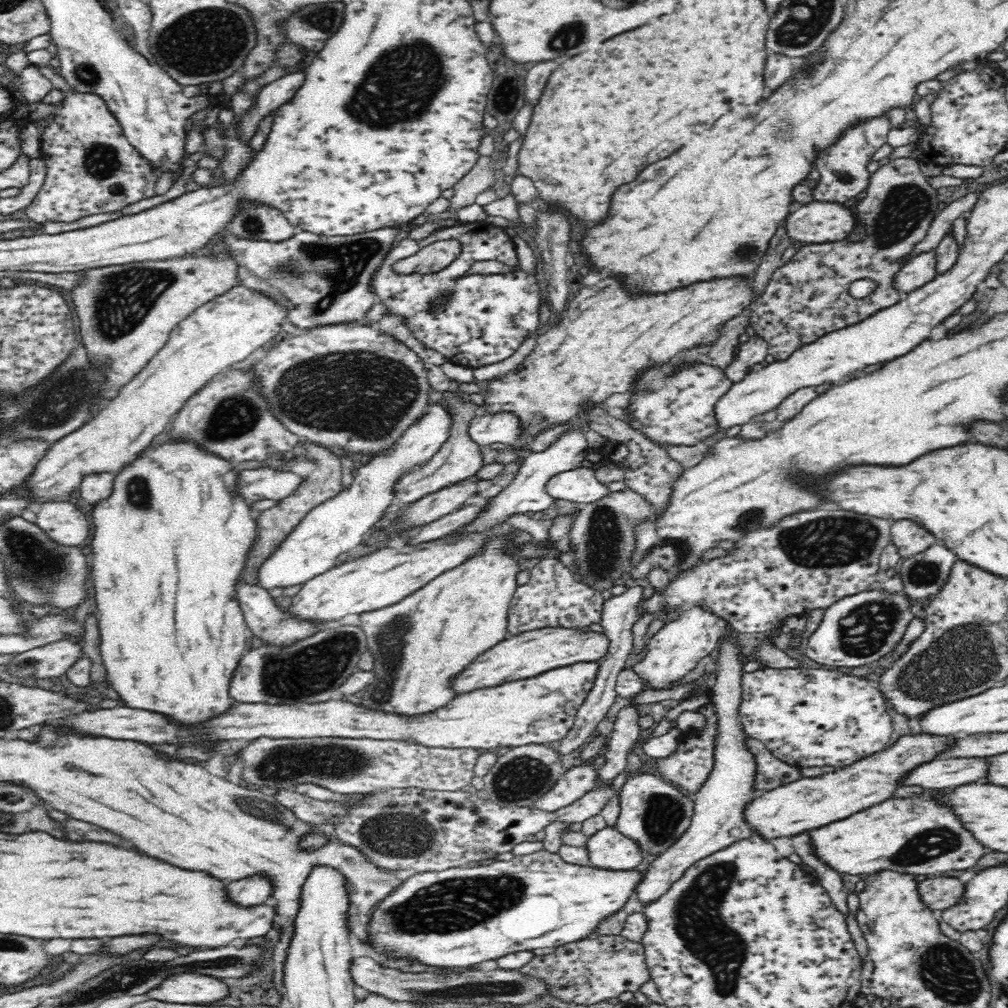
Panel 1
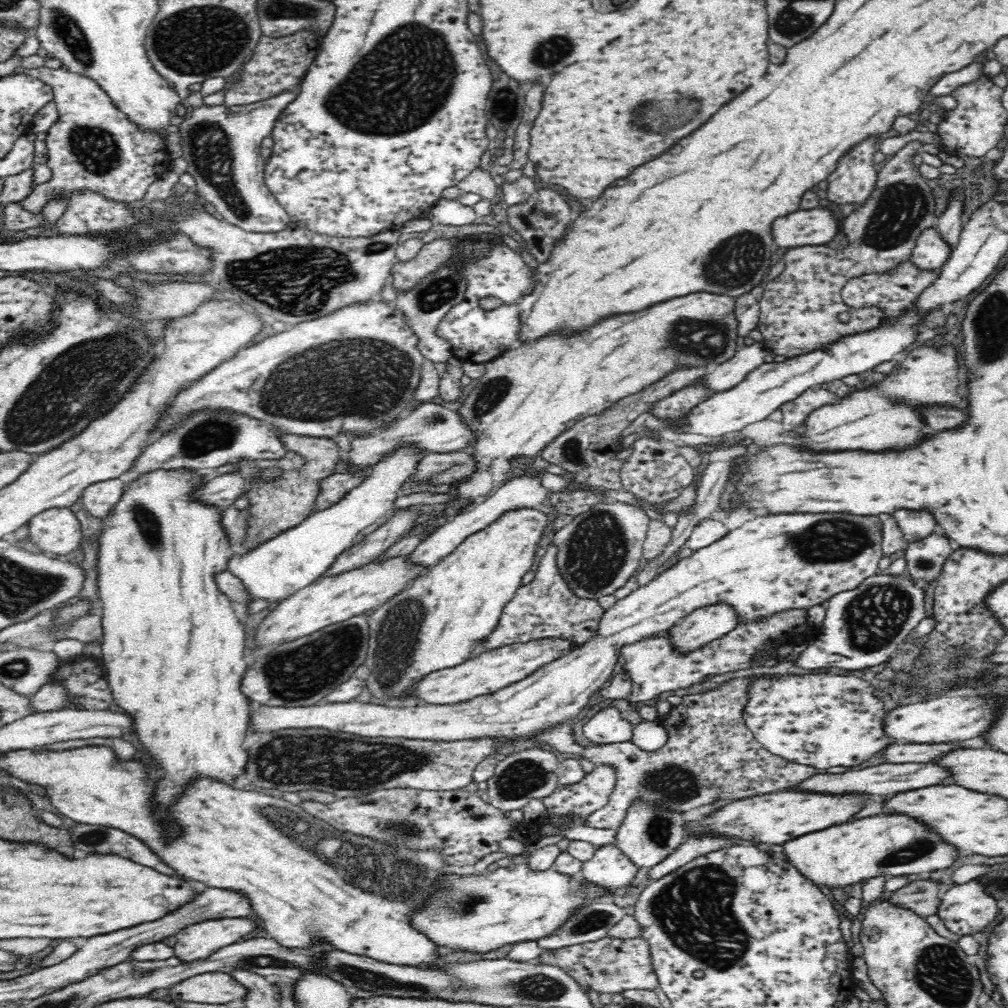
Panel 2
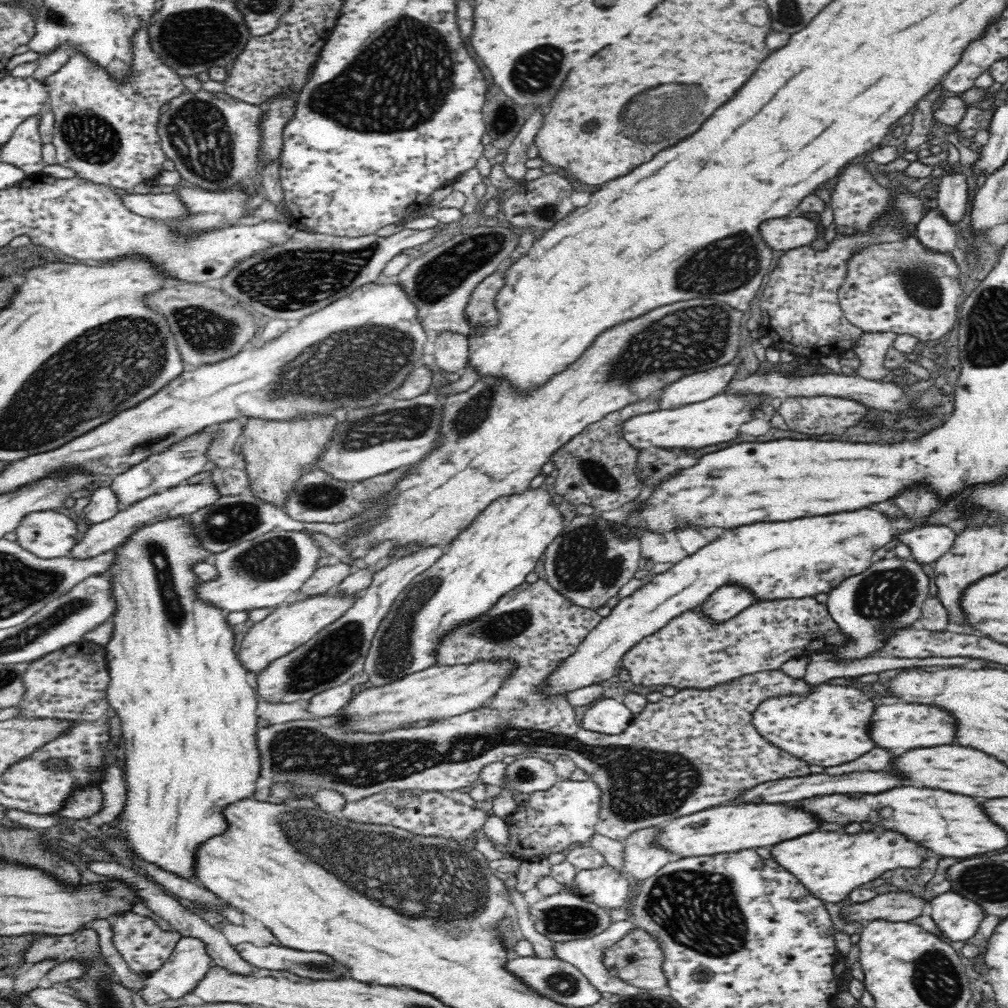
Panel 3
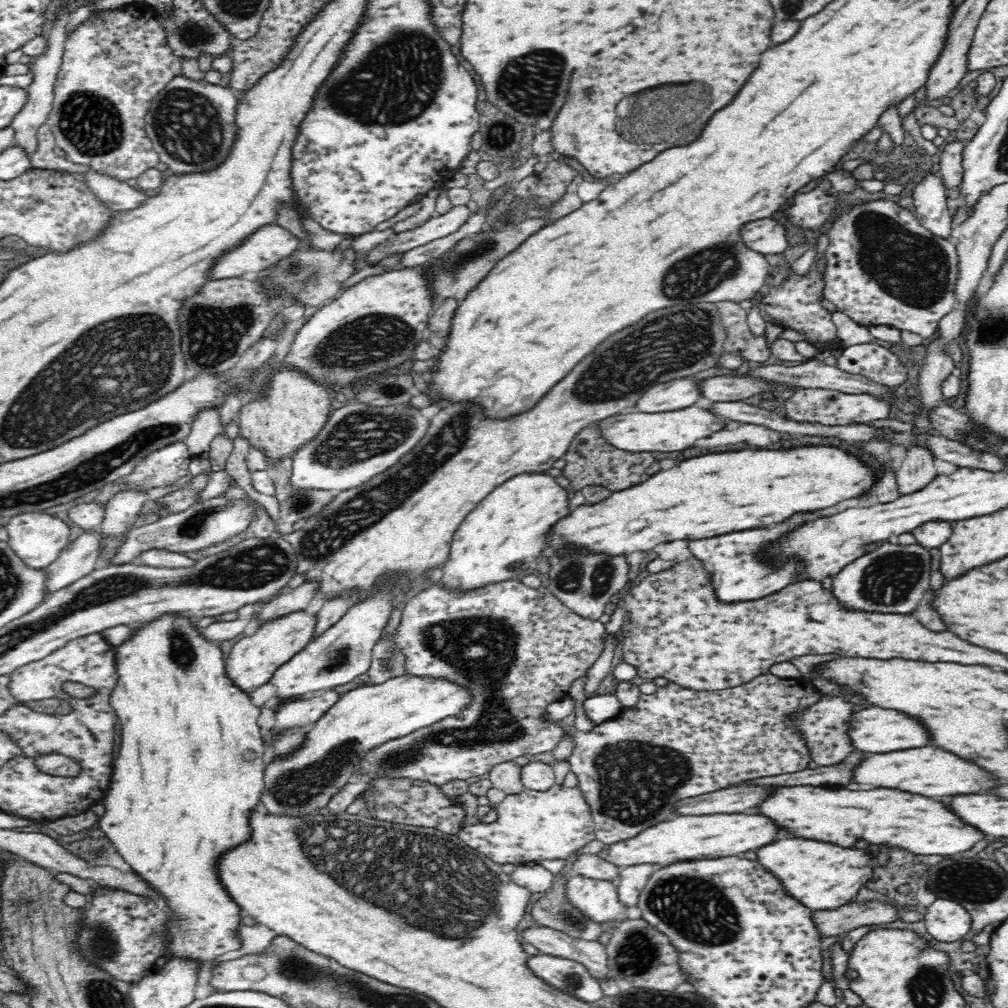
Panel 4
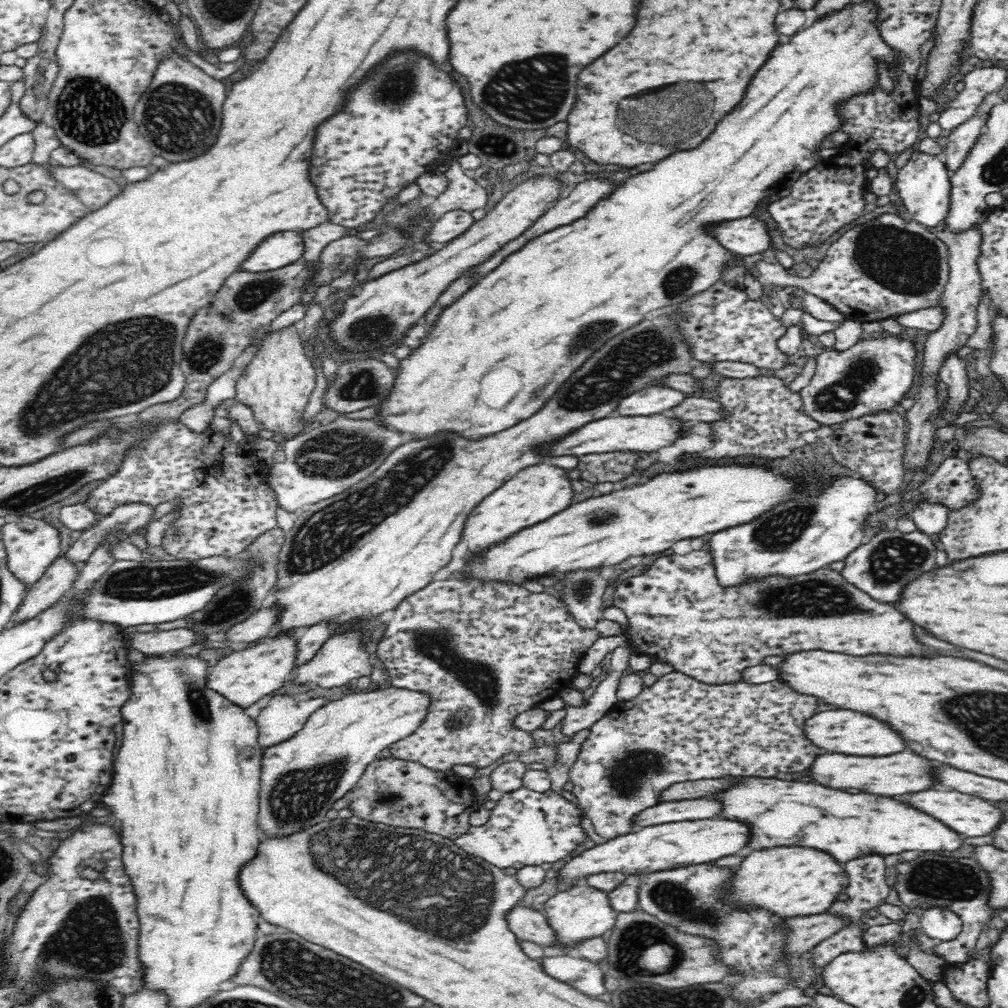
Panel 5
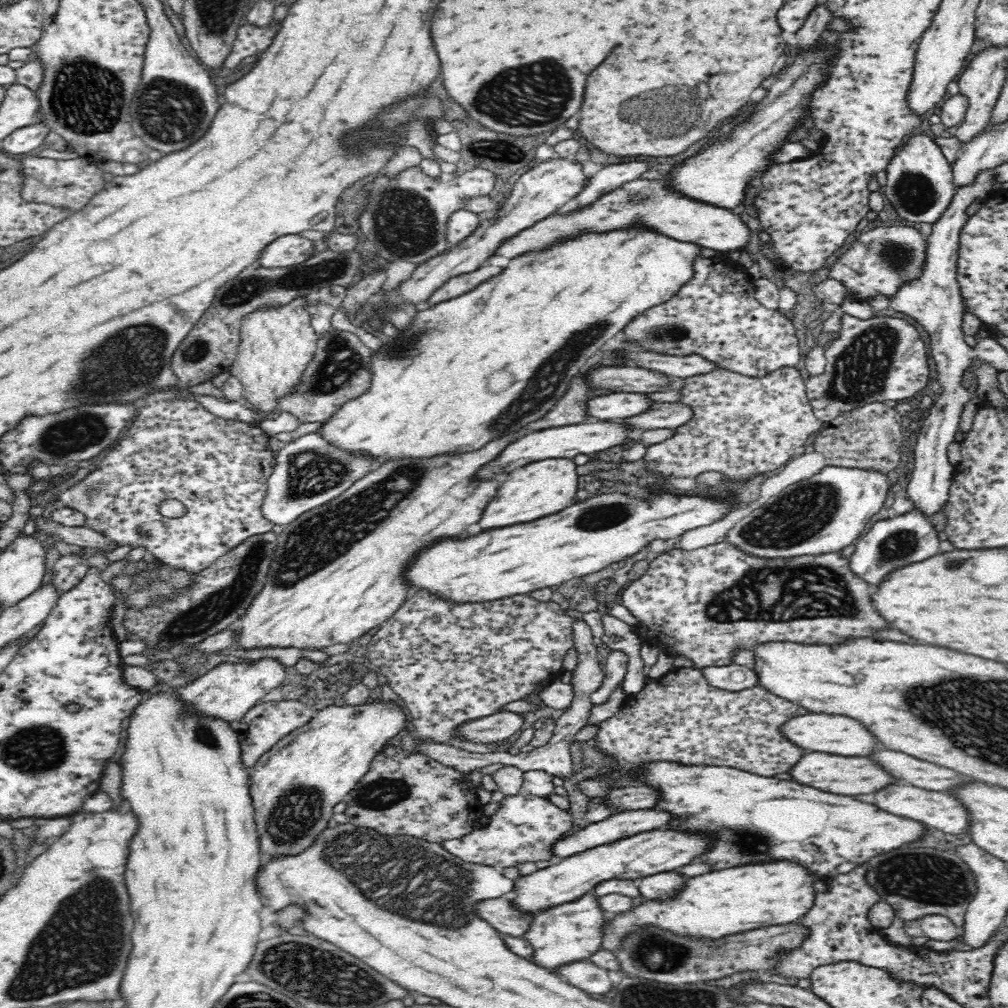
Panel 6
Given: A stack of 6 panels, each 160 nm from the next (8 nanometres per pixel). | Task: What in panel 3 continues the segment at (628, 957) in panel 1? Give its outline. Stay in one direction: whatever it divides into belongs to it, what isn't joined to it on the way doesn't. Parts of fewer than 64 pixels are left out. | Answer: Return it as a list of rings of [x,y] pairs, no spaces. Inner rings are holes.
[[[637,927],[626,938],[611,944],[601,954],[601,963],[610,976],[622,980],[626,984],[651,991],[667,985],[666,977],[662,973],[662,951],[659,944],[646,931]]]

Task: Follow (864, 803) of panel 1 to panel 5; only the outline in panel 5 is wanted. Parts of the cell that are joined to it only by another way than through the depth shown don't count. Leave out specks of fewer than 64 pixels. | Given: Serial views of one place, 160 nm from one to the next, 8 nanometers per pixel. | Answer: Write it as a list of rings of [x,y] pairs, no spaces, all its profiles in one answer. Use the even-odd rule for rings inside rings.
[[[722,816],[714,819],[683,820],[645,826],[630,834],[608,840],[606,844],[598,844],[594,848],[590,848],[572,858],[566,863],[565,870],[559,874],[559,879],[563,882],[563,887],[565,887],[576,882],[583,882],[583,878],[586,878],[588,874],[596,874],[596,872],[622,872],[626,875],[636,874],[645,876],[648,873],[660,872],[663,869],[712,863],[716,860],[740,853],[743,849],[748,849],[751,844],[750,840],[753,840],[752,832],[750,823],[738,822],[738,820],[730,820]]]

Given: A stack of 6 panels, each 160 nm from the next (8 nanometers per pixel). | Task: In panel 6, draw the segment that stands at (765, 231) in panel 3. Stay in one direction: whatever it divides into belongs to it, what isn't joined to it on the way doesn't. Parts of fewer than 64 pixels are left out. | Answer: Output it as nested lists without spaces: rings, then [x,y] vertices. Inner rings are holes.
[[[657,175],[655,179],[638,178],[626,182],[618,190],[612,190],[610,194],[602,196],[596,204],[590,204],[588,208],[584,208],[580,212],[576,210],[576,212],[562,214],[562,216],[554,214],[546,220],[540,220],[532,228],[526,228],[518,236],[507,240],[497,250],[496,256],[505,256],[511,259],[532,249],[546,247],[546,245],[564,237],[578,235],[578,232],[602,232],[610,230],[610,228],[621,229],[622,227],[629,227],[635,221],[642,221],[642,224],[654,227],[654,229],[658,229],[668,236],[673,236],[674,239],[698,243],[722,254],[736,252],[736,250],[743,251],[750,244],[752,230],[740,216],[732,214],[725,208],[694,203],[691,200],[683,199],[675,192],[666,191],[666,188],[663,187],[662,178]]]

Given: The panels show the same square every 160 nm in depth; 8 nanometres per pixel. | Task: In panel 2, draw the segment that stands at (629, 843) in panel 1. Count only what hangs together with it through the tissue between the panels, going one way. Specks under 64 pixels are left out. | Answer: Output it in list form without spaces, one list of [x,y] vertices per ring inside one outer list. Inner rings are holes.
[[[616,842],[612,844],[606,844],[606,846],[600,846],[594,850],[594,856],[590,860],[583,862],[584,880],[588,880],[592,883],[604,885],[604,887],[610,887],[614,894],[618,889],[624,890],[628,884],[635,878],[639,868],[626,854],[619,848]]]

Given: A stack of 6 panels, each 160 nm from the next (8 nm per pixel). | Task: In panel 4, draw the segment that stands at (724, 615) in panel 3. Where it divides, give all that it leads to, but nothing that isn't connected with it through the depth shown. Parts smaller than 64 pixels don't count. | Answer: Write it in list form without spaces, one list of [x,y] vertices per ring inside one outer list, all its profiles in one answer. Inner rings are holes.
[[[794,516],[786,524],[730,532],[720,536],[687,539],[687,550],[689,555],[712,569],[711,587],[719,603],[729,606],[730,604],[752,602],[752,600],[760,600],[765,596],[770,596],[770,594],[790,585],[790,581],[793,579],[791,576],[798,571],[798,566],[795,563],[787,563],[785,567],[774,571],[774,567],[770,567],[769,563],[758,562],[758,555],[754,555],[754,552],[758,552],[758,549],[766,544],[766,541],[775,539],[780,532],[784,532],[786,528],[796,526],[800,522],[802,522],[802,518]]]

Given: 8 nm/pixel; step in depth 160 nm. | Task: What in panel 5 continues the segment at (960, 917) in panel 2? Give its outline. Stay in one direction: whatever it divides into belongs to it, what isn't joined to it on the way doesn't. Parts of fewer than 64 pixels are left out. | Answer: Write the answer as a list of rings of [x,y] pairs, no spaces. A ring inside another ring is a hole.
[[[932,906],[932,908],[924,909],[920,924],[930,938],[936,938],[941,942],[954,940],[963,928],[960,915],[942,906]]]

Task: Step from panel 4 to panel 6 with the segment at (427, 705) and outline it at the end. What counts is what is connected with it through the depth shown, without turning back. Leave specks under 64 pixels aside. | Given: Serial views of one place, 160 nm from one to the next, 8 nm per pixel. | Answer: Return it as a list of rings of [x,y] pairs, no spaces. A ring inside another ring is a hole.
[[[387,693],[385,699],[374,700],[372,704],[316,707],[315,715],[304,726],[289,732],[288,736],[260,756],[248,771],[256,830],[264,852],[274,856],[302,852],[302,848],[308,848],[312,840],[326,828],[326,818],[333,816],[334,806],[356,788],[356,784],[368,771],[372,759],[382,752],[383,747],[388,745],[394,736],[407,731],[406,724],[408,716],[402,704],[391,700],[390,693]]]

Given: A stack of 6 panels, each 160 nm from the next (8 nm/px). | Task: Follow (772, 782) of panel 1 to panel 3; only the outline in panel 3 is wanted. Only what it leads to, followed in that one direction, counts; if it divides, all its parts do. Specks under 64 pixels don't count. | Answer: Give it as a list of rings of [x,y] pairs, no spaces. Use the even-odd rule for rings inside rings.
[[[539,578],[537,582],[528,583],[524,581],[524,584],[520,584],[510,591],[508,595],[502,596],[498,604],[494,608],[490,608],[488,614],[482,616],[481,620],[476,620],[476,622],[466,624],[465,627],[460,627],[456,631],[452,632],[442,643],[442,646],[438,648],[438,665],[455,665],[466,664],[475,660],[482,659],[497,659],[498,657],[513,657],[518,661],[518,668],[516,674],[510,676],[510,679],[506,680],[505,686],[501,688],[496,696],[494,696],[489,702],[483,705],[481,708],[474,709],[468,713],[464,713],[458,716],[448,717],[446,719],[440,719],[440,722],[429,724],[429,726],[422,726],[420,728],[410,728],[409,726],[400,729],[392,729],[386,731],[376,731],[376,732],[364,732],[364,731],[352,731],[348,728],[346,724],[335,724],[332,726],[324,726],[322,722],[318,721],[318,718],[314,720],[296,720],[292,722],[286,722],[284,724],[276,724],[272,727],[264,727],[257,730],[255,734],[256,746],[259,752],[260,768],[259,776],[270,780],[273,784],[290,784],[290,787],[295,787],[302,790],[335,790],[338,794],[341,794],[346,801],[352,802],[355,800],[360,800],[366,798],[367,796],[372,796],[373,794],[381,793],[382,791],[394,789],[398,790],[423,790],[423,791],[440,791],[444,793],[452,793],[453,790],[466,790],[469,786],[472,786],[474,782],[479,780],[479,772],[483,766],[496,761],[502,761],[505,756],[516,756],[524,752],[534,752],[544,753],[544,754],[558,754],[569,756],[575,763],[577,768],[580,768],[588,774],[589,778],[597,781],[598,785],[602,787],[602,800],[601,809],[598,814],[598,820],[596,823],[596,831],[602,835],[606,835],[613,840],[618,840],[619,842],[624,842],[626,840],[625,836],[628,836],[629,832],[633,830],[654,826],[654,825],[666,825],[670,820],[680,818],[681,816],[688,816],[694,814],[694,812],[700,812],[706,810],[707,808],[717,807],[727,803],[732,803],[732,800],[737,800],[750,790],[754,790],[760,784],[769,783],[772,780],[782,780],[785,778],[808,776],[811,774],[810,766],[807,762],[796,758],[795,756],[788,755],[787,752],[780,751],[779,748],[772,746],[767,740],[764,740],[762,736],[758,734],[758,731],[752,726],[751,720],[754,709],[759,702],[762,702],[765,698],[782,695],[783,693],[806,693],[807,692],[807,682],[802,678],[794,678],[793,676],[788,676],[782,669],[776,669],[771,671],[762,671],[752,674],[747,674],[744,676],[739,676],[730,682],[720,683],[714,685],[709,689],[680,689],[673,696],[663,696],[658,702],[648,702],[648,706],[640,712],[640,714],[634,715],[632,718],[632,724],[618,736],[608,736],[603,734],[598,734],[596,732],[592,733],[585,728],[580,727],[576,723],[576,718],[574,717],[574,706],[572,706],[566,698],[561,696],[554,696],[551,701],[546,699],[542,701],[542,695],[538,695],[535,688],[542,684],[543,680],[552,672],[555,666],[566,657],[569,657],[580,644],[585,640],[587,634],[598,624],[598,621],[602,618],[596,609],[591,609],[584,607],[582,605],[577,605],[573,600],[570,600],[567,596],[562,595],[557,589],[549,583],[549,580],[542,580]]]

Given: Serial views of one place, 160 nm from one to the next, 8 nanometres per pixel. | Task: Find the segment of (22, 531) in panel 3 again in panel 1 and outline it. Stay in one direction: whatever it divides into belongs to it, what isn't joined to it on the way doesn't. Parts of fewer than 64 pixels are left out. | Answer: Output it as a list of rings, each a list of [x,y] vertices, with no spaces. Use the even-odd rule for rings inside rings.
[[[44,502],[35,508],[36,524],[58,543],[79,545],[90,536],[90,524],[73,502]]]

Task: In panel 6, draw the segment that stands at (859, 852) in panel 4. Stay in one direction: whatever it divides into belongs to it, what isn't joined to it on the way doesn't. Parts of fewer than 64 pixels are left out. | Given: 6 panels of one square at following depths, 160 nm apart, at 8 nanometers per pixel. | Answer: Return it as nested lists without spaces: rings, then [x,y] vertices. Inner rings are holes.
[[[772,860],[756,862],[756,864],[744,864],[692,877],[688,880],[688,886],[682,890],[682,896],[678,896],[674,902],[670,902],[670,904],[644,902],[640,908],[637,906],[628,914],[610,918],[609,924],[606,924],[605,927],[602,947],[614,952],[617,949],[619,940],[626,932],[650,923],[664,929],[668,928],[672,932],[717,939],[735,932],[763,926],[799,922],[811,912],[817,902],[817,892],[814,884],[818,880],[822,879],[819,879],[816,873],[812,873],[805,865],[792,860]]]

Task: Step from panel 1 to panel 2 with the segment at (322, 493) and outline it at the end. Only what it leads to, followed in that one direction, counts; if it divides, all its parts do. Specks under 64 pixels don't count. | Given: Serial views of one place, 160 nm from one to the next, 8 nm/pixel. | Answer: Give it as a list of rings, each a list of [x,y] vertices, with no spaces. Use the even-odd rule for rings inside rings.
[[[281,434],[282,443],[286,445],[286,449],[290,450],[290,454],[298,454],[304,460],[304,464],[299,470],[282,470],[282,478],[276,482],[254,484],[251,492],[246,494],[251,505],[246,534],[243,537],[246,552],[253,551],[254,548],[272,540],[281,532],[298,526],[310,513],[315,511],[314,508],[317,508],[322,481],[343,468],[343,452],[335,440],[310,439],[306,436]]]

